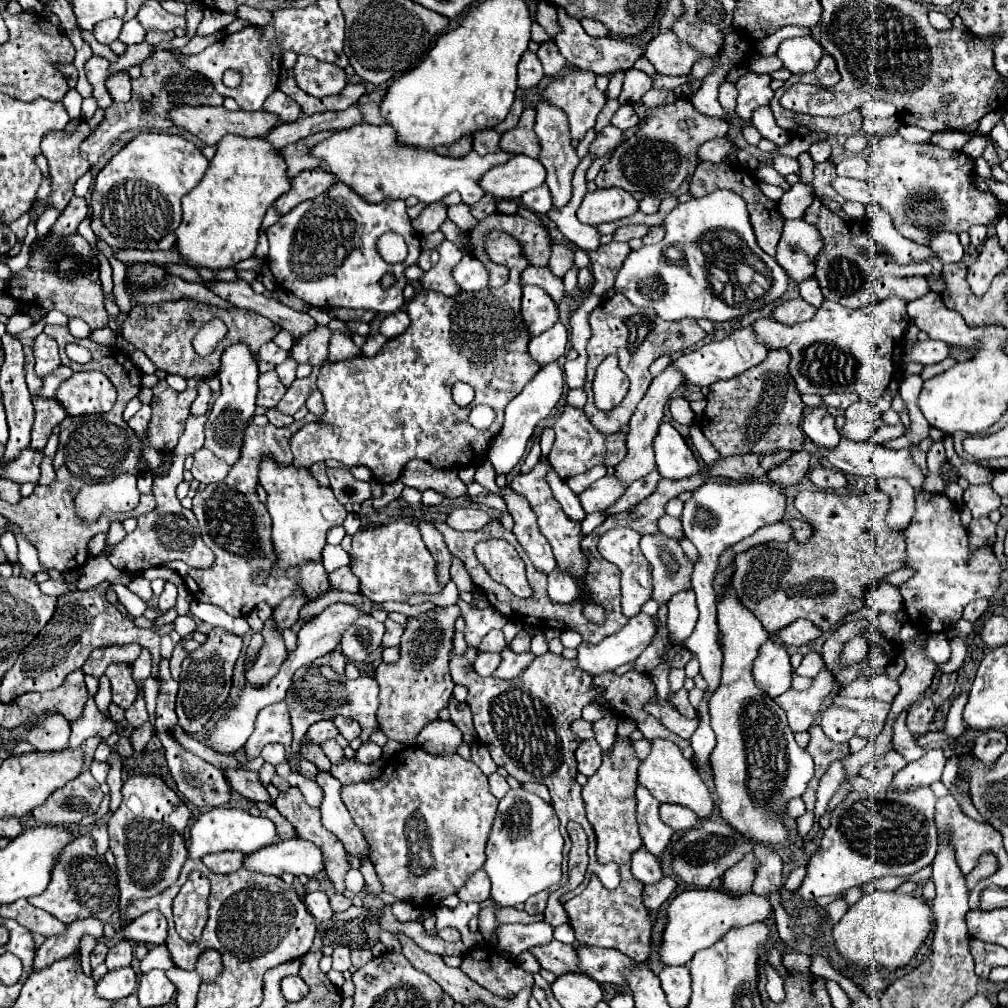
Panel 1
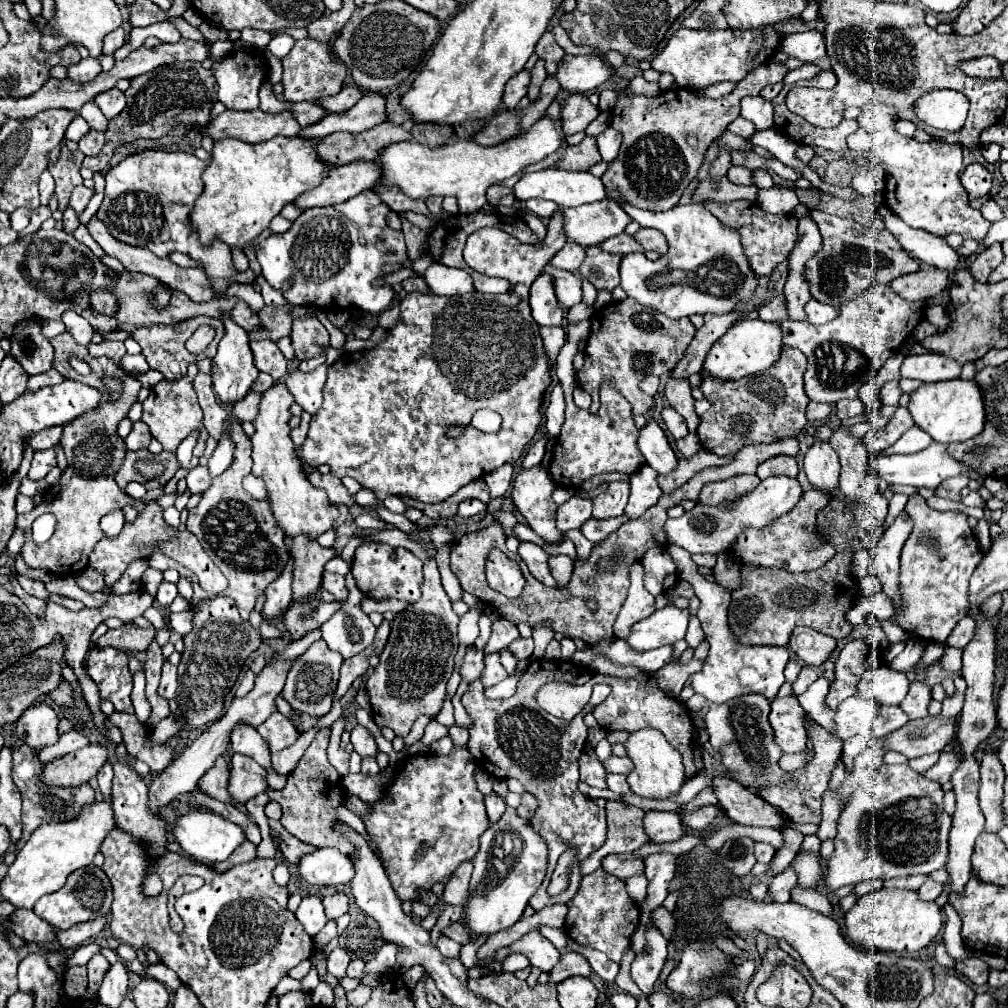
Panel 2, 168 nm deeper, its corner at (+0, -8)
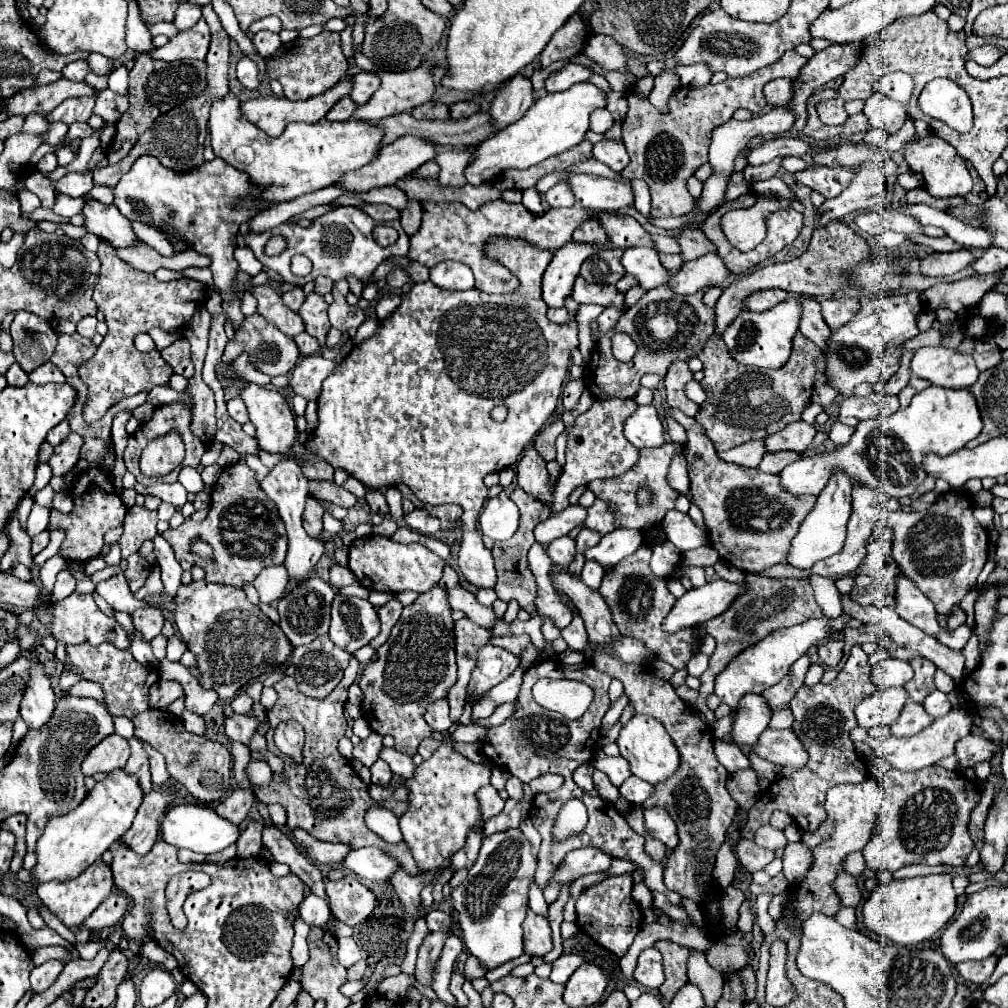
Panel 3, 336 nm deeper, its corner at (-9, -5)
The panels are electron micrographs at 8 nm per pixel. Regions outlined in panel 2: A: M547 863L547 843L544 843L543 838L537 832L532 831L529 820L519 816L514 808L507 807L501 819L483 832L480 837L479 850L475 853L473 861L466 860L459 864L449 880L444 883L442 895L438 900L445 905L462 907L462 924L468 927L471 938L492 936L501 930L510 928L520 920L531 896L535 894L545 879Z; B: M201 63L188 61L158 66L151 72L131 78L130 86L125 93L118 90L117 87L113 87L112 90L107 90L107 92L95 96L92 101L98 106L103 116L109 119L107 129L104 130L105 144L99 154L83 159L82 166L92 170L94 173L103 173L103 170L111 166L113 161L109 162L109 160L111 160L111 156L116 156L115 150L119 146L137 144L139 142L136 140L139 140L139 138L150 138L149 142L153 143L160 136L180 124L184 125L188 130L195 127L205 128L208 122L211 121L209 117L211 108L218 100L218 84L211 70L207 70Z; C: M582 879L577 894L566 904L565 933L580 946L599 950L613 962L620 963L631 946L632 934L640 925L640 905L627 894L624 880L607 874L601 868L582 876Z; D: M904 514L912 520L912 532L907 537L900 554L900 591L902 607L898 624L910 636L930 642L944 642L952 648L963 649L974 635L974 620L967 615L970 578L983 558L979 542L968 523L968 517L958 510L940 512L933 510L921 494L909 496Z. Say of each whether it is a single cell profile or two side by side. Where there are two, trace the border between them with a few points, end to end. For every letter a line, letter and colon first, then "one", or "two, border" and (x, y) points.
A: two, border (472, 861), (473, 866), (470, 878), (467, 881), (468, 898), (462, 906)
B: two, border (124, 93), (124, 107), (109, 120)
C: one
D: two, border (966, 615), (952, 628), (947, 637), (947, 642)

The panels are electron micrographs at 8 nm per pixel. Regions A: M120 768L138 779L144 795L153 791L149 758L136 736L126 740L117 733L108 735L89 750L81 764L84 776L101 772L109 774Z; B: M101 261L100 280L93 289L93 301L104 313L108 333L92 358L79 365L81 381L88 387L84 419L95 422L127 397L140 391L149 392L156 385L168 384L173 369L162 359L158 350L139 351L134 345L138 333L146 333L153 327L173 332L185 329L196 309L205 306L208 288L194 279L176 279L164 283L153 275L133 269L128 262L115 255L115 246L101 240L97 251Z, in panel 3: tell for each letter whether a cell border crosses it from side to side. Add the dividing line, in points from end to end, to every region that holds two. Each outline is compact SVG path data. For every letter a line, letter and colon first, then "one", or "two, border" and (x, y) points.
A: two, border (128, 740), (127, 745), (130, 749), (130, 754), (123, 768)
B: one

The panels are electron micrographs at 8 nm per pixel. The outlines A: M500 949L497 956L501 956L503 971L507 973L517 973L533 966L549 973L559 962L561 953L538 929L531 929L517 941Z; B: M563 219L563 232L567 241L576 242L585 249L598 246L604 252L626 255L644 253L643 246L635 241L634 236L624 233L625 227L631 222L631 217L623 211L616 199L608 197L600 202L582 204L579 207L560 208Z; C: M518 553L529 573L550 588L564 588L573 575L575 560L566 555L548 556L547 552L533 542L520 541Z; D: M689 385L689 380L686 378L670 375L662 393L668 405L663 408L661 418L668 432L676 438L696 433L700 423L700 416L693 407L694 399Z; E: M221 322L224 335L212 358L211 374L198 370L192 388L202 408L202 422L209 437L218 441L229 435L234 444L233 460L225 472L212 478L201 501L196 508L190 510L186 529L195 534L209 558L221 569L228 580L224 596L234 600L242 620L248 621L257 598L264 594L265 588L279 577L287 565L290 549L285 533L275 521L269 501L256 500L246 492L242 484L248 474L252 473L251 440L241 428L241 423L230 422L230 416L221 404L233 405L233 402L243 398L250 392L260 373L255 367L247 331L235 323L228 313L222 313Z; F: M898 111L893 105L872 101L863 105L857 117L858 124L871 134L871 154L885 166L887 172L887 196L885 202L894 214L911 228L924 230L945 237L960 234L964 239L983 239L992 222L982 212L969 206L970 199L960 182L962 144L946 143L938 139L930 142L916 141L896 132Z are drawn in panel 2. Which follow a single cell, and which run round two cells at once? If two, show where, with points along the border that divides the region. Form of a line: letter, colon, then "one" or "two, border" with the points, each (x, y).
A: two, border (502, 961), (511, 953), (518, 952), (528, 960), (530, 966)
B: two, border (624, 233), (608, 237), (597, 245)
C: two, border (549, 556), (547, 565), (558, 586)
D: two, border (668, 405), (682, 417), (689, 432)
E: two, border (210, 374), (211, 386), (220, 404)
F: one

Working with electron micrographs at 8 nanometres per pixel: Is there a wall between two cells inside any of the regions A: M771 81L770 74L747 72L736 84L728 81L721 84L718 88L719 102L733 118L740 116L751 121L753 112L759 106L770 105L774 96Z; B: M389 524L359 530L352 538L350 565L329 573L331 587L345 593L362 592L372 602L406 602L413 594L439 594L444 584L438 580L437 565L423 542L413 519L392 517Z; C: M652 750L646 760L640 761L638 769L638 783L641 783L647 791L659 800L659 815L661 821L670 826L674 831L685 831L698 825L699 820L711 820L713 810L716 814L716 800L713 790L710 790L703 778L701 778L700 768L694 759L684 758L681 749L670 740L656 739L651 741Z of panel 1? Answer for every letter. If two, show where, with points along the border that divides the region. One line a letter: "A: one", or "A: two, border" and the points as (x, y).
A: two, border (736, 84), (737, 95), (733, 108), (736, 115)
B: two, border (350, 565), (352, 573), (358, 579), (360, 591)
C: two, border (660, 803), (677, 803), (680, 806), (688, 807), (699, 819)

